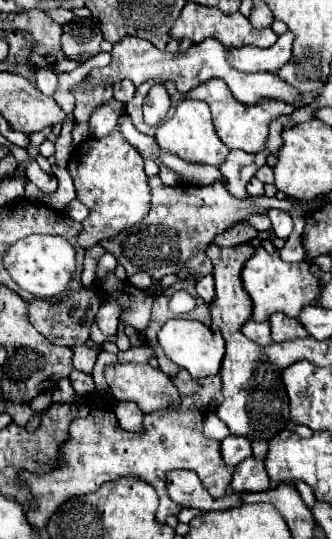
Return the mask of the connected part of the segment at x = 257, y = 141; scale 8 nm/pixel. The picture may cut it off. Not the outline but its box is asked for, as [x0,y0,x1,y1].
[186,78,294,154]

